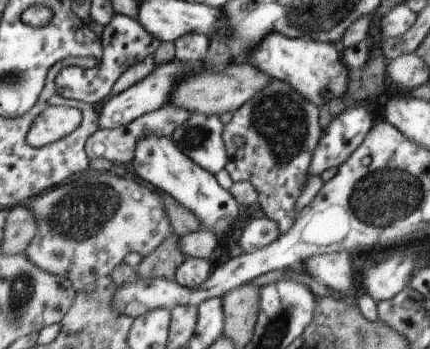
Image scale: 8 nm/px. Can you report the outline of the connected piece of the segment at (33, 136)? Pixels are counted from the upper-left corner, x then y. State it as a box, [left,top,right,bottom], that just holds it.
[28,106,82,147]

